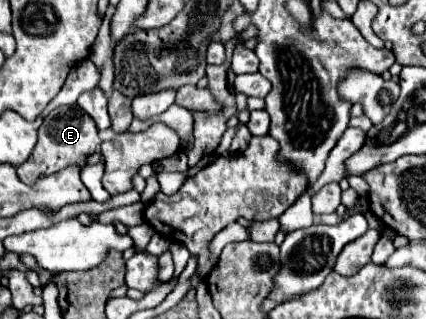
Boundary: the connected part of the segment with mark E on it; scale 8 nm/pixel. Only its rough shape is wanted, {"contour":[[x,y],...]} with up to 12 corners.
{"contour":[[77,105],[43,119],[23,183],[101,151],[95,121]]}

